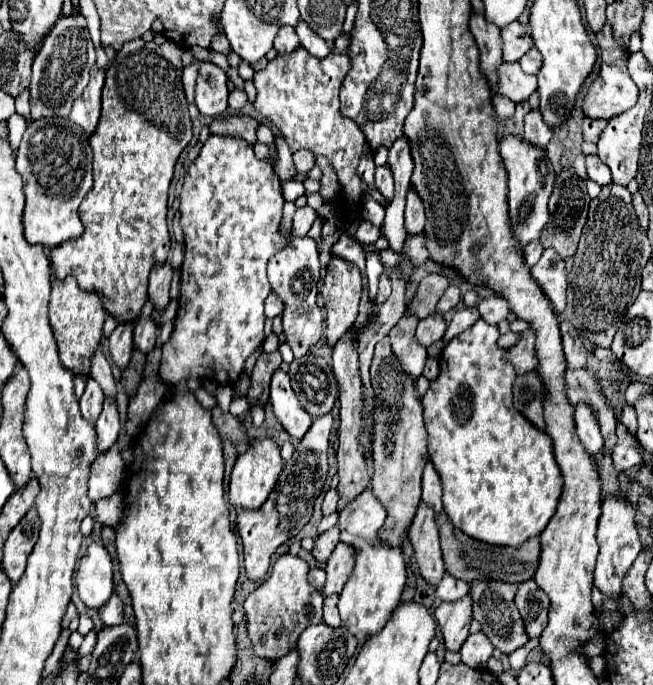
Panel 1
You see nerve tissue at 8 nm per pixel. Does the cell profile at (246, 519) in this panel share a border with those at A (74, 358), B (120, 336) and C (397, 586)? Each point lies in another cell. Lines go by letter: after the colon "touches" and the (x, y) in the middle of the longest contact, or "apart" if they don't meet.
A: apart
B: apart
C: apart

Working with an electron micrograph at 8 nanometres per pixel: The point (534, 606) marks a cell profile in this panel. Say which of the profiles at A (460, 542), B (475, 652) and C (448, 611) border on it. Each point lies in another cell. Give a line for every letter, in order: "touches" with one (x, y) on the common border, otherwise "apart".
A: touches (525, 581)
B: apart
C: apart

